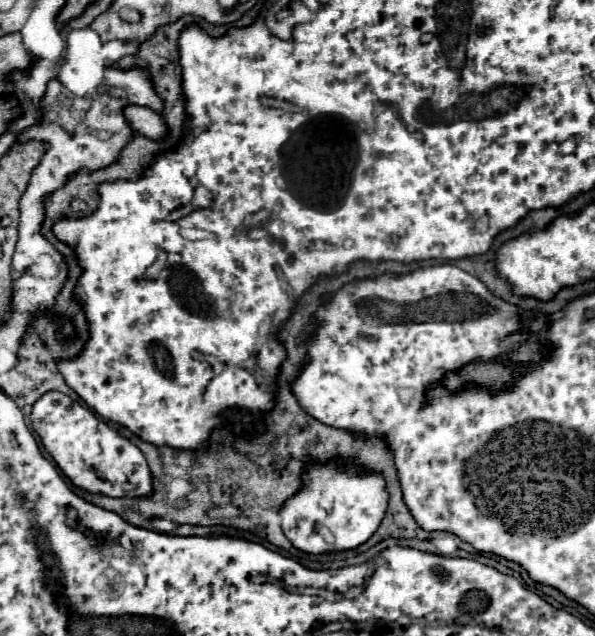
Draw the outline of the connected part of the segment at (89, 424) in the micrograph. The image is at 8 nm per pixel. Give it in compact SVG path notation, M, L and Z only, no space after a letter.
M46 392L32 406L32 428L40 434L40 440L60 470L78 488L88 488L94 494L104 496L148 496L152 492L152 474L148 470L144 454L130 442L118 436L98 416L90 416L90 410L74 402L60 392Z

